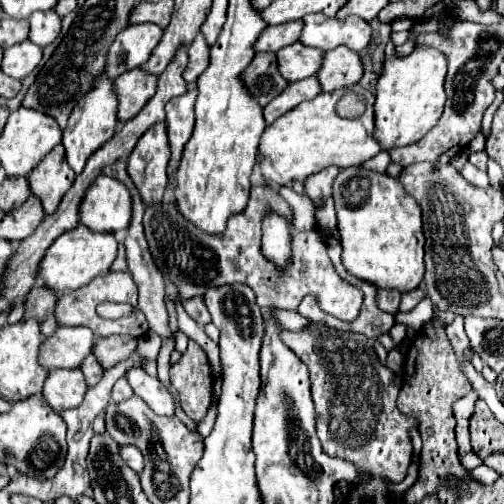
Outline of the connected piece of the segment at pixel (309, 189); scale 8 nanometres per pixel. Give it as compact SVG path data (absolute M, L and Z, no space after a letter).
M326 167L324 171L318 171L316 175L304 179L304 191L314 205L320 205L332 197L332 183L338 171L338 167Z

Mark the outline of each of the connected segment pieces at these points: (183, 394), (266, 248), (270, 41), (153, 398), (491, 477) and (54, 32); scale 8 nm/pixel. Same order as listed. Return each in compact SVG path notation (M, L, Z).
M190 341L182 359L170 367L170 383L180 395L184 413L192 421L200 421L212 403L212 373L208 357L196 341Z
M266 211L262 219L262 255L282 271L292 261L292 235L282 215Z
M302 19L298 21L288 21L282 25L270 25L262 31L260 39L256 39L254 49L256 51L280 51L286 45L292 45L300 39L300 27L304 27Z
M132 367L126 379L130 387L134 389L134 393L142 397L154 413L164 415L164 417L174 417L176 399L156 377L150 377L142 367Z
M488 465L476 467L476 469L472 471L472 475L474 475L474 479L478 479L480 483L494 483L496 479L500 479L500 473L498 473L496 469L488 467Z
M36 11L30 17L30 41L46 47L50 45L60 33L60 17L56 11Z

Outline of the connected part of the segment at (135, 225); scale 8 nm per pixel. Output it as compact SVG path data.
M116 161L114 165L108 165L104 167L104 175L108 177L114 177L114 179L120 179L132 193L132 199L134 199L134 217L132 217L132 223L130 223L130 231L128 231L128 237L124 241L126 245L126 257L128 257L128 271L132 273L136 285L138 285L138 307L140 311L146 315L146 321L150 323L150 331L154 331L156 335L160 335L160 339L170 339L172 337L172 329L168 325L168 311L166 311L166 303L164 303L164 277L160 275L158 267L154 265L152 261L152 255L148 251L148 243L144 239L144 233L142 233L142 215L144 215L144 205L140 201L140 193L136 191L132 179L128 177L126 173L126 163L124 161Z

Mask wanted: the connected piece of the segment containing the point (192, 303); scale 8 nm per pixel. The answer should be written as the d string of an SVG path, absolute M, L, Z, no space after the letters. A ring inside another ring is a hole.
M196 297L196 299L188 299L188 315L196 321L196 323L210 323L210 313L204 305L204 299L202 297Z

